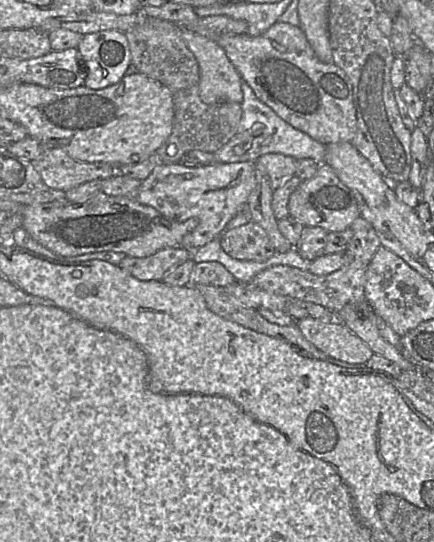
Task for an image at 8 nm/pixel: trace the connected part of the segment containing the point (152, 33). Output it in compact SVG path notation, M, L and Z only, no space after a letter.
M145 16L137 26L126 32L131 64L140 73L159 81L173 96L173 129L156 154L166 164L180 164L183 156L194 150L215 153L237 132L242 118L241 105L232 101L204 103L199 96L200 71L194 54L183 39L184 28L176 23Z

